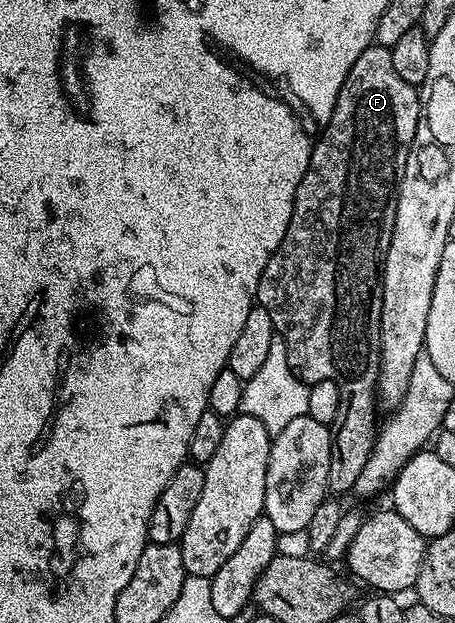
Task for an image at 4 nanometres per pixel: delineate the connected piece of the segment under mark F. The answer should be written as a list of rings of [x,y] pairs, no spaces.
[[[375,43],[369,45],[366,51],[362,51],[362,55],[358,55],[354,67],[350,67],[350,75],[346,75],[346,83],[342,83],[338,99],[327,118],[329,121],[328,126],[324,129],[324,134],[315,138],[308,170],[302,183],[298,183],[290,227],[286,227],[286,235],[282,239],[278,251],[274,251],[270,263],[266,263],[266,271],[262,271],[262,279],[258,283],[256,304],[266,307],[266,311],[270,315],[270,323],[274,323],[279,340],[284,342],[284,352],[288,354],[288,365],[296,372],[296,376],[305,383],[333,380],[340,388],[340,414],[334,425],[334,460],[330,463],[330,475],[328,476],[328,492],[332,495],[340,495],[336,493],[351,494],[353,492],[358,475],[366,466],[366,461],[370,459],[371,451],[377,441],[376,409],[378,410],[378,398],[376,384],[380,374],[380,316],[382,315],[382,291],[384,290],[384,260],[386,259],[386,251],[390,247],[392,228],[396,222],[396,190],[400,188],[400,179],[406,167],[408,152],[412,149],[412,140],[421,119],[421,90],[417,86],[406,83],[406,79],[402,79],[398,75],[398,71],[394,71],[394,59],[389,46]]]

